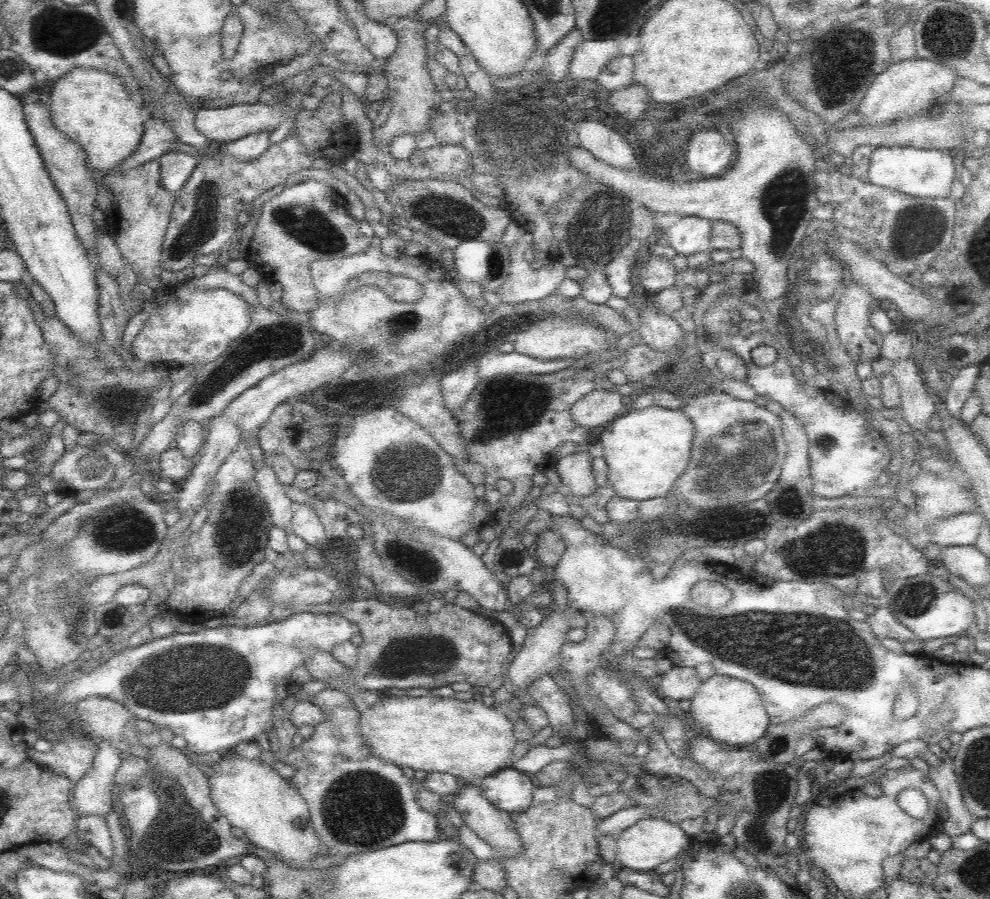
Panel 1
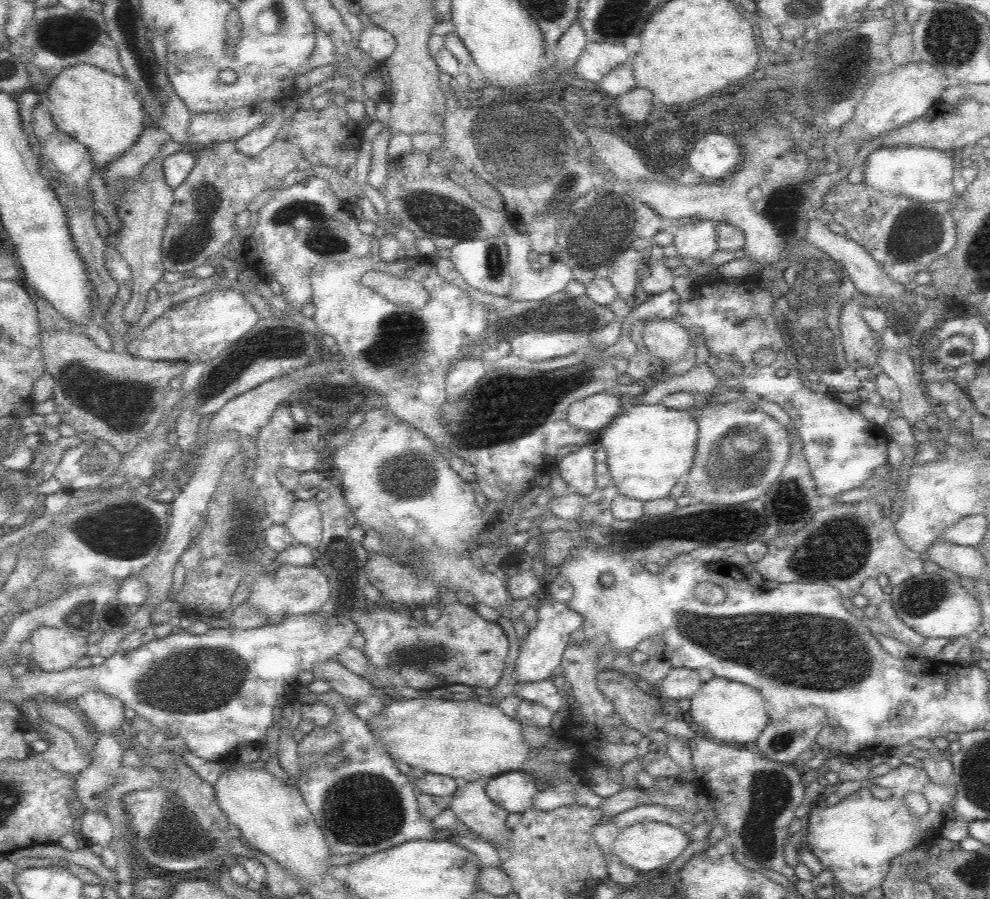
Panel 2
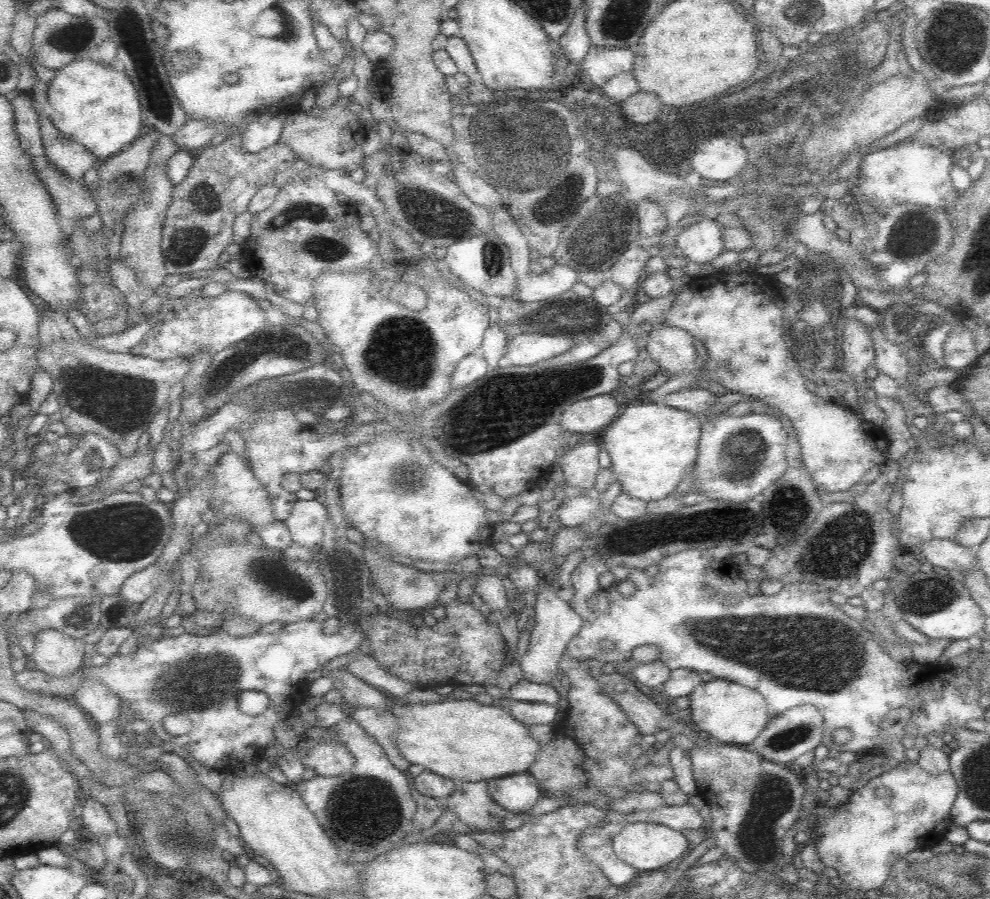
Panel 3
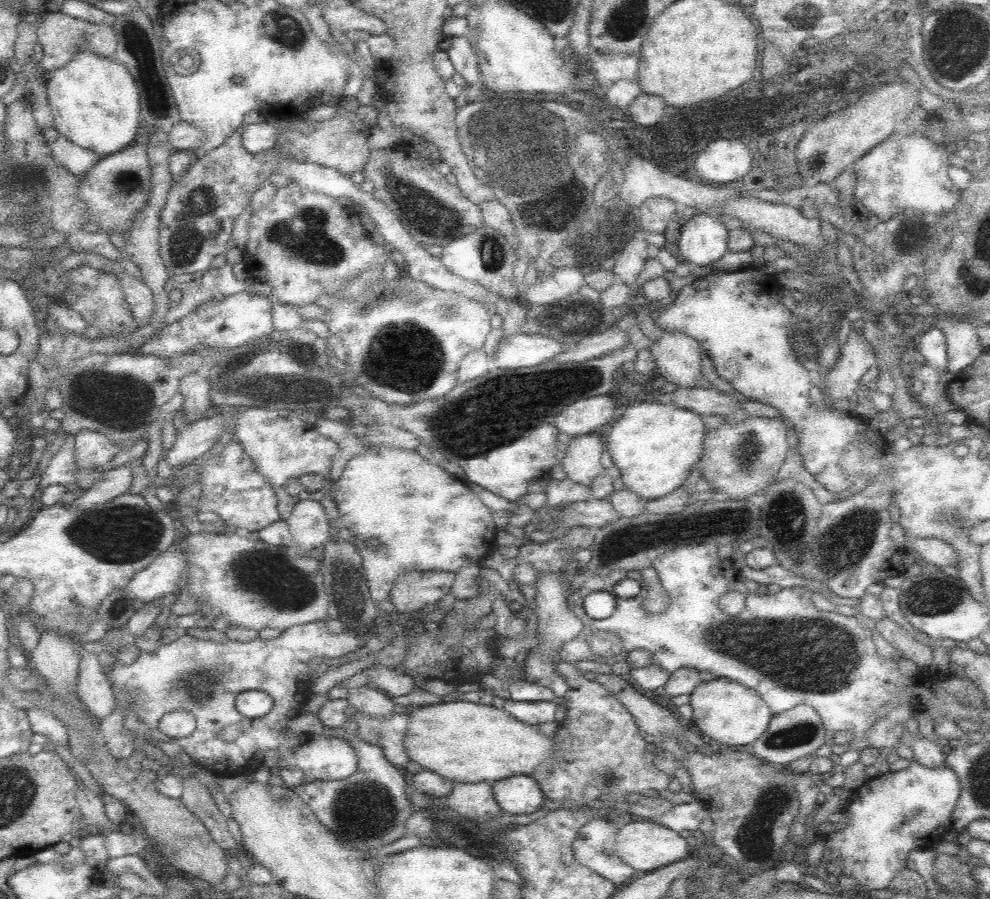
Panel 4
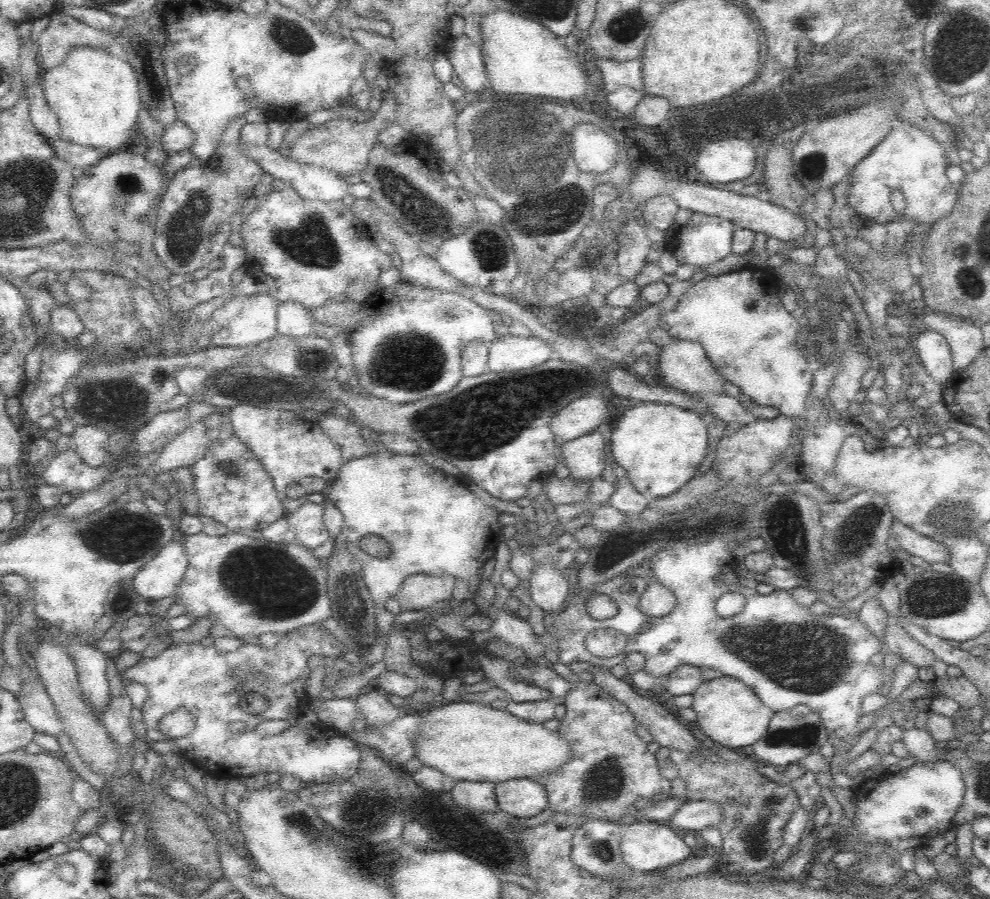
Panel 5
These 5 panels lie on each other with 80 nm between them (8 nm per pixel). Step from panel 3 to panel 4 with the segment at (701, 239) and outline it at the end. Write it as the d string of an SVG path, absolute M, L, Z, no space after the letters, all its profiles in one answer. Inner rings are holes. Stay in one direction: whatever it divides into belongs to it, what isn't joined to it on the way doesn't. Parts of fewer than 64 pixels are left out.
M696 214L682 226L678 241L679 260L706 266L718 262L728 250L728 231L724 222L708 214Z

